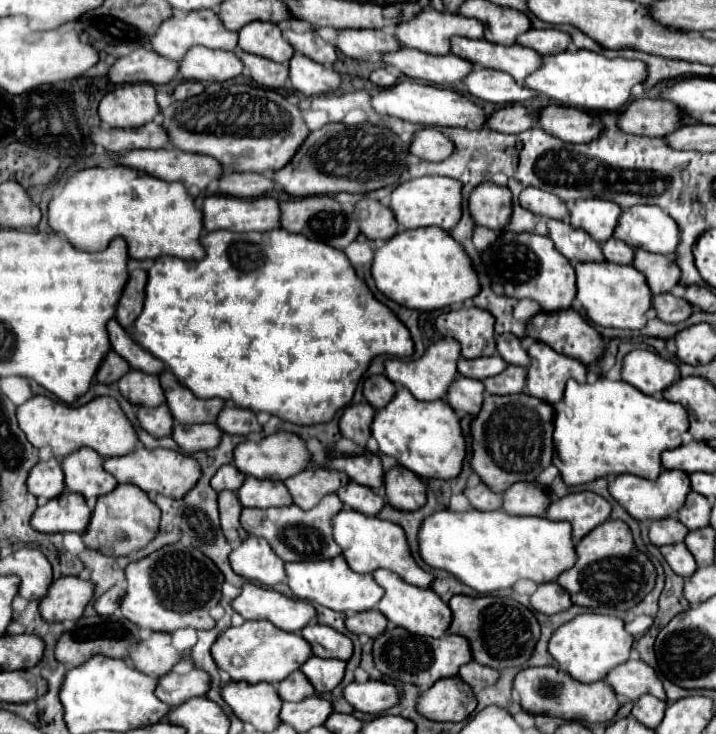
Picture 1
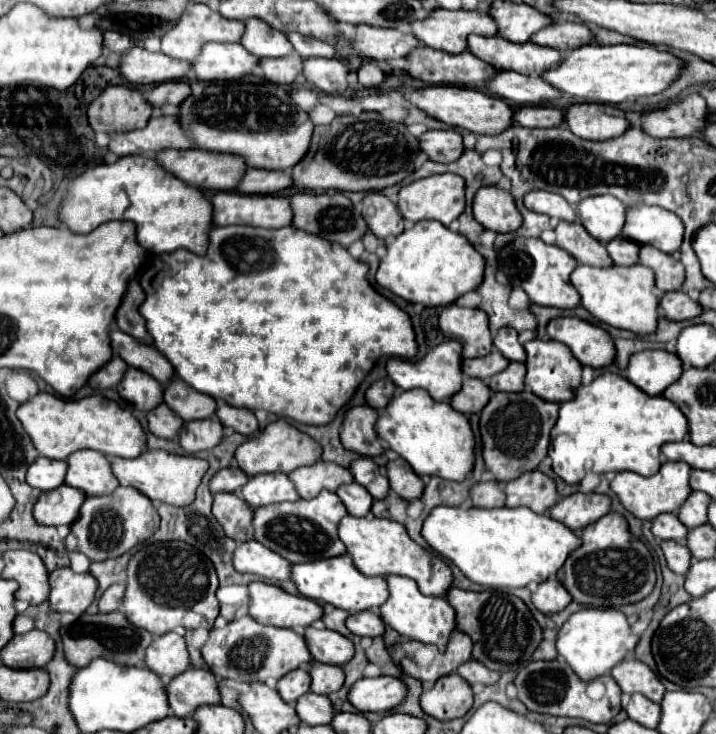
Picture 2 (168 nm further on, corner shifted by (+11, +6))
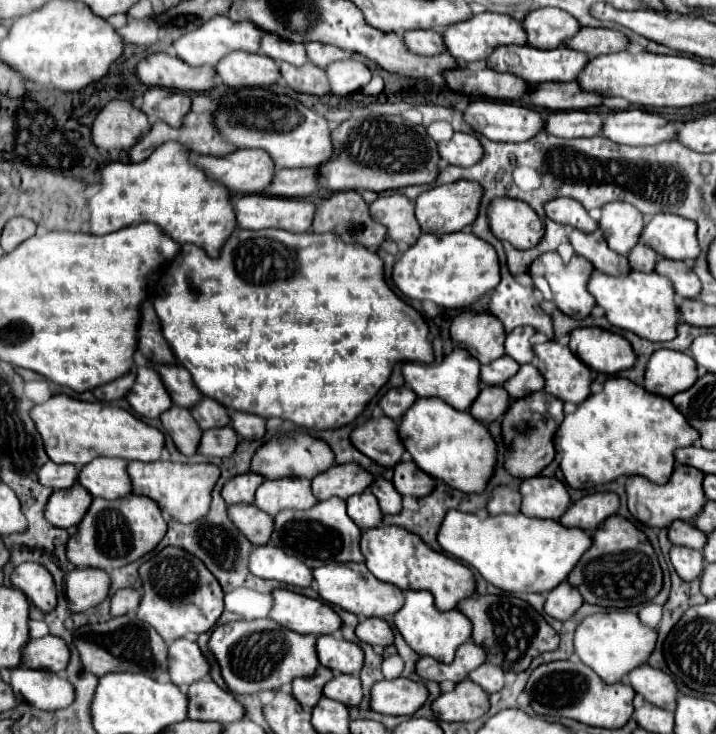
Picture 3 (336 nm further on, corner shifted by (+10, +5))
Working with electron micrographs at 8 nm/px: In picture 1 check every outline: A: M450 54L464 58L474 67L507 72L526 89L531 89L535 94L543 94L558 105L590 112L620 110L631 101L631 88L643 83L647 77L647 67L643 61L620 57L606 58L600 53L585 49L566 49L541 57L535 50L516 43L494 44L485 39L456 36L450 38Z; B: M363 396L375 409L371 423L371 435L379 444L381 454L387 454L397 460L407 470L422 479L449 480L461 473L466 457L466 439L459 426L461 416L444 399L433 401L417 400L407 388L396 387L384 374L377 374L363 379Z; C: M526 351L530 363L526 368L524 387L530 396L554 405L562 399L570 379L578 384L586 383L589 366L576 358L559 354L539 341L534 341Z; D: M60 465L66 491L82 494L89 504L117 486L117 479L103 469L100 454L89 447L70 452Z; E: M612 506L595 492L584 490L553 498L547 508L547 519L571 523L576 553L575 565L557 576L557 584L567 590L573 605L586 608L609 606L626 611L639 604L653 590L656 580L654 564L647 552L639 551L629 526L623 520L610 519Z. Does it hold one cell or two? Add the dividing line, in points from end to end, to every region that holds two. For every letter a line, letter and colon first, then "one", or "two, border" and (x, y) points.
A: two, border (542, 57), (539, 64), (523, 80), (523, 83)
B: two, border (397, 388), (384, 406), (375, 409)
C: one
D: one
E: two, border (609, 519), (591, 529), (574, 545)

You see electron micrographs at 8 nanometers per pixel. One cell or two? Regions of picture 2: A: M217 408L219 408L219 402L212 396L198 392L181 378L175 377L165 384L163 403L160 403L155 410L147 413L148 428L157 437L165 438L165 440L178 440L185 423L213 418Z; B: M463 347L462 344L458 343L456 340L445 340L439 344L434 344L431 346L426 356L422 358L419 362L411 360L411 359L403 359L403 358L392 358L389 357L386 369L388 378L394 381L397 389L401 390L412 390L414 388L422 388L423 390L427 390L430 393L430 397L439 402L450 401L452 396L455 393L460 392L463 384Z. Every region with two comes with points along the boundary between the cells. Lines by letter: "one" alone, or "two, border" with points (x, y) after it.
A: two, border (163, 403), (174, 412), (184, 423)
B: one

